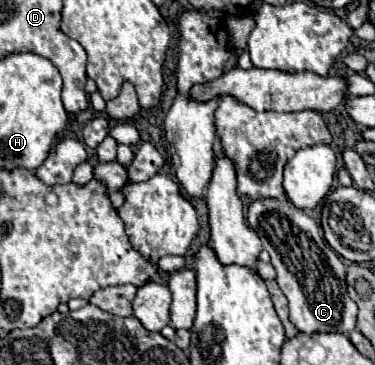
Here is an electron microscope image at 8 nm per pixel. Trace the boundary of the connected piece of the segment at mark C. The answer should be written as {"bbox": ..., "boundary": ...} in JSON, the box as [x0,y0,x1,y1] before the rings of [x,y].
{"bbox":[248,199,356,333],"boundary":[[[256,199],[248,209],[248,223],[260,235],[262,247],[270,253],[272,265],[276,269],[276,281],[288,299],[290,321],[300,333],[350,333],[356,329],[356,303],[346,293],[346,265],[338,253],[328,245],[322,235],[322,227],[308,217],[304,211],[296,209],[288,199]]]}

